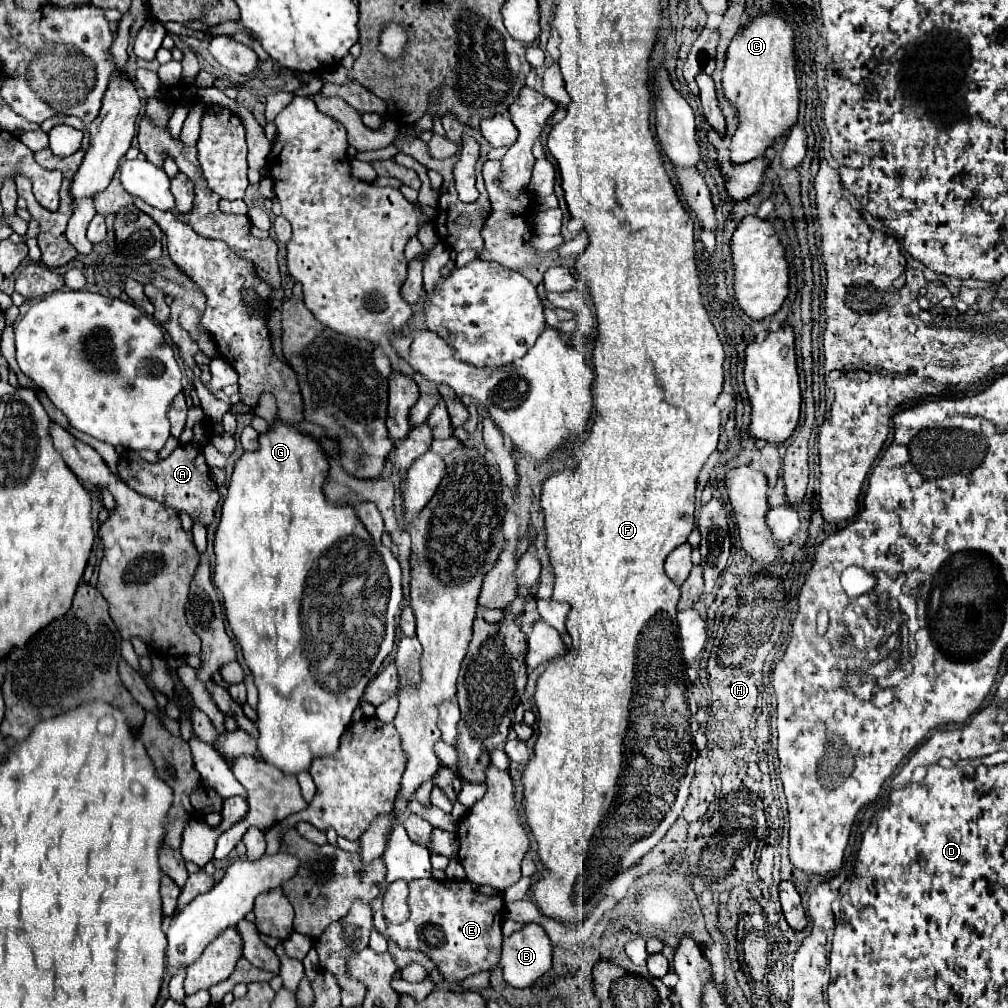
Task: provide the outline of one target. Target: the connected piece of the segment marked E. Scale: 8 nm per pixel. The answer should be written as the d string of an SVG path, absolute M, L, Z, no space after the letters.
M415 879L409 883L409 909L409 919L399 925L389 923L385 935L403 949L419 949L429 955L447 981L471 977L499 963L503 941L501 891L471 881Z

